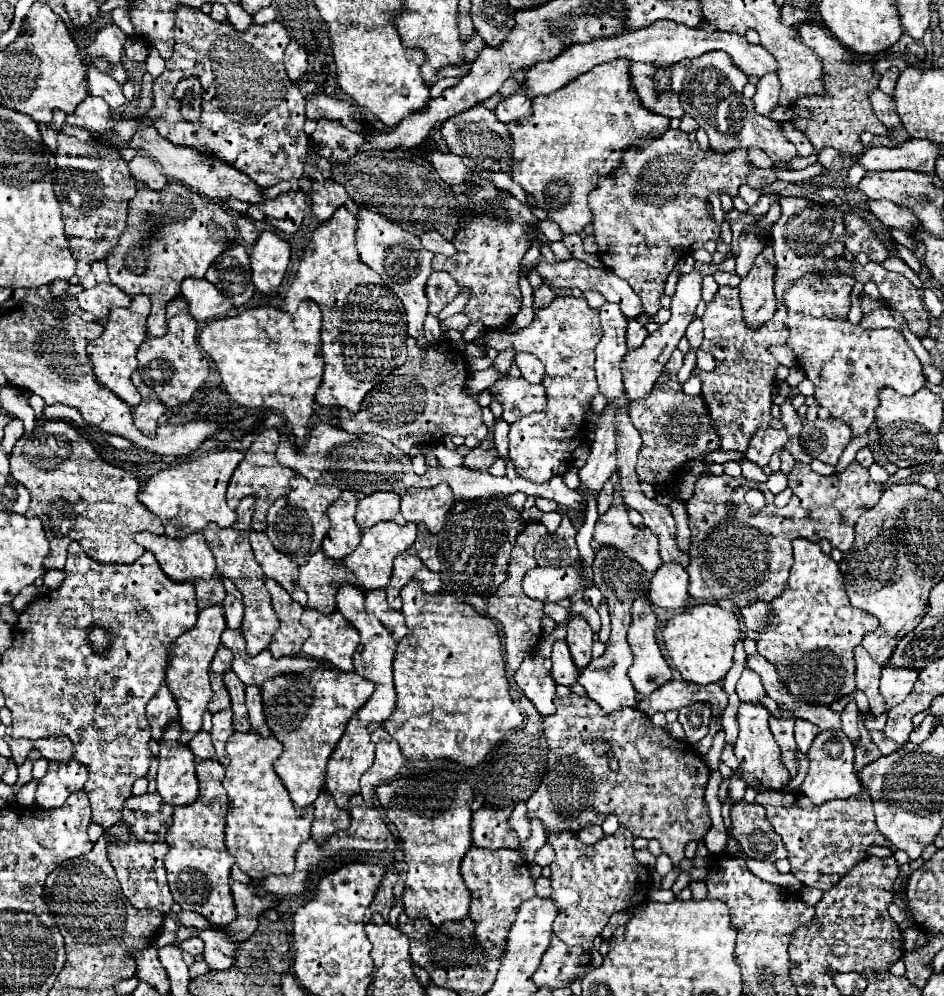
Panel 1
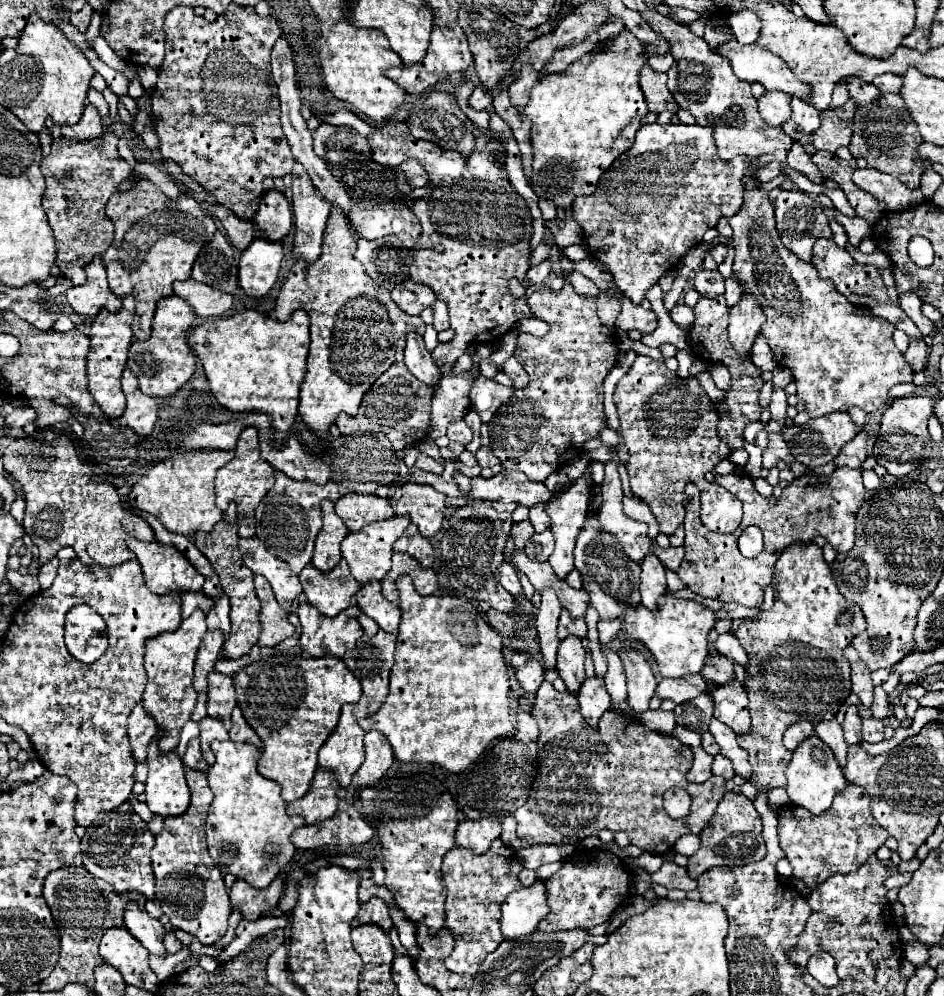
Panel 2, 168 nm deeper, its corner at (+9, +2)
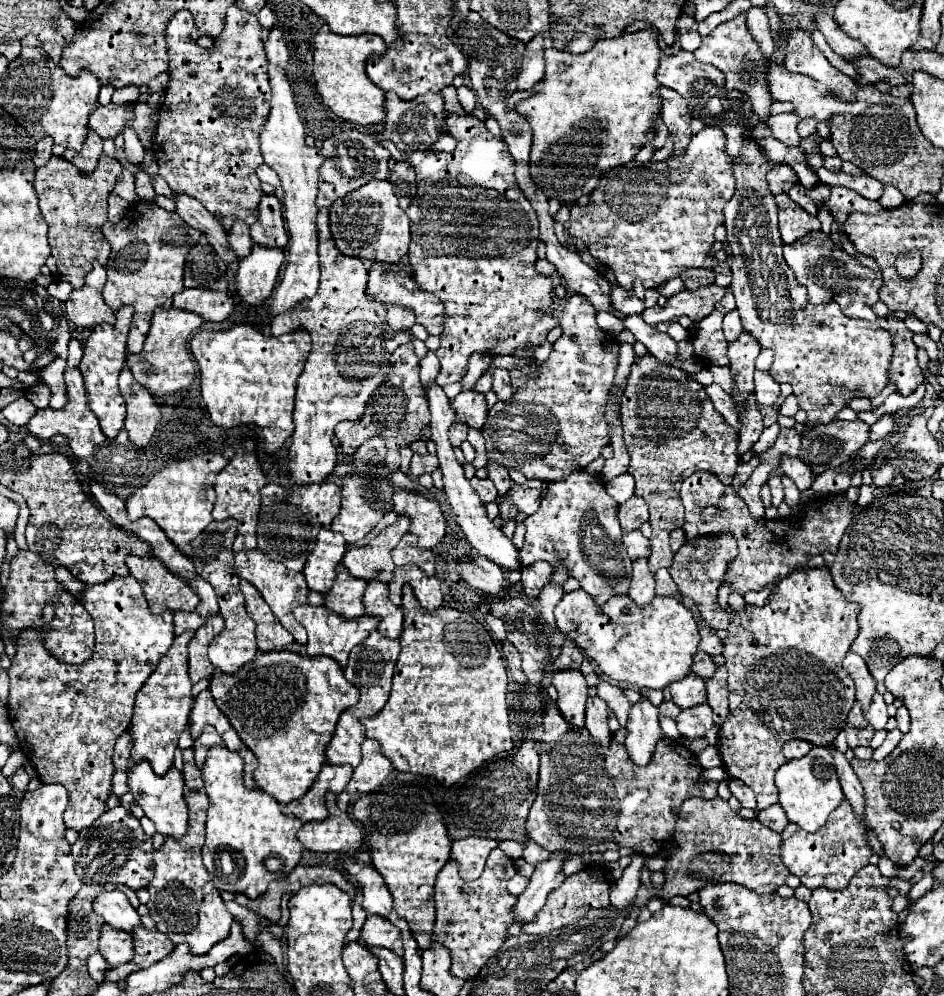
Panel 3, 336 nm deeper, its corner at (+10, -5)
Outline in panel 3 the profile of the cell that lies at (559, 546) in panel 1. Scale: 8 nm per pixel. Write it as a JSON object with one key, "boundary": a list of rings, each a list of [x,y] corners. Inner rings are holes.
{"boundary":[[[536,562],[532,566],[526,566],[522,570],[522,584],[524,584],[524,594],[526,598],[536,598],[546,582],[550,580],[550,566],[544,562]]]}

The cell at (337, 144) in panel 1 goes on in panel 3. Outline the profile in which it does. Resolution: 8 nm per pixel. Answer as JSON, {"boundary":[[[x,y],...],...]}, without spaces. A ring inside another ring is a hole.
{"boundary":[[[348,132],[344,136],[336,136],[324,142],[324,164],[320,168],[320,176],[324,182],[330,182],[336,186],[338,196],[346,196],[352,190],[360,188],[362,184],[368,184],[370,180],[386,180],[390,176],[388,160],[390,152],[378,142],[374,134],[362,134],[362,132]]]}

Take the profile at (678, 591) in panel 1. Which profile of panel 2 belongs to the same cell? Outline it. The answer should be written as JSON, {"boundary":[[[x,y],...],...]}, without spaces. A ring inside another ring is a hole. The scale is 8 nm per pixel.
{"boundary":[[[649,553],[641,563],[639,591],[641,591],[641,605],[645,605],[647,609],[655,609],[659,597],[667,593],[665,571],[667,571],[665,565],[653,553]]]}

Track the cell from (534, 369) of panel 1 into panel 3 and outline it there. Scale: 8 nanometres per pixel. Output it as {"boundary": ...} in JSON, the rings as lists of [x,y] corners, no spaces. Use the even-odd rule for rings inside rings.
{"boundary":[[[496,368],[492,374],[492,390],[496,392],[498,400],[506,402],[512,396],[512,386],[510,386],[510,372],[504,368]]]}

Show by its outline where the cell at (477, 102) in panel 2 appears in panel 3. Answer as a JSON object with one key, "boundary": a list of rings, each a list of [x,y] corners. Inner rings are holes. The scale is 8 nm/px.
{"boundary":[[[450,114],[446,116],[444,128],[456,140],[454,154],[430,150],[406,154],[406,158],[416,168],[418,182],[418,198],[412,200],[406,210],[412,230],[412,242],[408,250],[410,268],[416,284],[424,292],[438,296],[444,304],[444,330],[440,334],[440,348],[434,352],[442,366],[436,378],[438,386],[460,382],[468,370],[468,358],[474,352],[512,356],[516,350],[532,350],[546,340],[546,334],[552,328],[558,326],[558,320],[548,312],[554,284],[550,276],[542,276],[534,268],[536,246],[540,240],[538,218],[514,180],[514,158],[510,156],[504,140],[496,140],[484,122],[476,120],[474,116]],[[436,252],[452,252],[454,256],[436,256]]]}

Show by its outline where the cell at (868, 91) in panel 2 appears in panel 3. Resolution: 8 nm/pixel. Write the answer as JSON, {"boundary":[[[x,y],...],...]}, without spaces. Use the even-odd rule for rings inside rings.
{"boundary":[[[788,28],[786,36],[786,50],[784,50],[784,68],[790,72],[806,74],[822,84],[826,84],[832,92],[842,96],[844,100],[856,100],[854,96],[854,80],[840,70],[836,70],[826,56],[816,48],[808,30],[802,28]]]}

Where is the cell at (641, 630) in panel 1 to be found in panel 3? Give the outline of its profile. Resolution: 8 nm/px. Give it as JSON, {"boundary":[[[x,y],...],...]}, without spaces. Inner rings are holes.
{"boundary":[[[640,698],[640,702],[630,708],[626,730],[626,750],[632,762],[636,766],[646,766],[658,740],[664,738],[664,732],[658,724],[658,708],[646,698]]]}

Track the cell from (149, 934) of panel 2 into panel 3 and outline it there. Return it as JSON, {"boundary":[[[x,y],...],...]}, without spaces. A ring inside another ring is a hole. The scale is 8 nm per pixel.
{"boundary":[[[120,890],[102,892],[100,896],[94,898],[92,908],[94,908],[94,912],[98,912],[98,916],[102,916],[104,922],[108,922],[114,928],[132,932],[132,928],[136,928],[140,924],[138,912],[130,906],[126,894]]]}

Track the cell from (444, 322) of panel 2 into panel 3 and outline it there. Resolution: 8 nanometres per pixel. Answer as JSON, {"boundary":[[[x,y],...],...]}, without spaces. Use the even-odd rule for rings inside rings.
{"boundary":[[[374,262],[368,270],[368,286],[366,286],[366,294],[368,298],[372,300],[378,300],[382,304],[400,304],[400,306],[406,306],[410,308],[414,314],[416,314],[416,322],[420,326],[426,328],[428,334],[432,336],[440,336],[442,334],[442,302],[438,300],[438,296],[434,294],[428,294],[428,292],[422,292],[418,288],[418,284],[414,282],[412,274],[406,272],[406,270],[400,270],[400,268],[394,268],[390,264],[380,264],[380,262]]]}

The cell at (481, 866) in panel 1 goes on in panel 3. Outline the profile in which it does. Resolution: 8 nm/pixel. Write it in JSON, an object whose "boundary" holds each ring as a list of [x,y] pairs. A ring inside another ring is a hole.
{"boundary":[[[452,860],[438,872],[434,884],[436,922],[432,938],[450,950],[450,972],[456,978],[474,978],[486,960],[490,960],[490,956],[504,944],[504,934],[514,922],[514,904],[518,900],[506,892],[506,882],[508,878],[502,878],[500,874],[482,874],[478,880],[466,882],[458,876],[458,864]]]}

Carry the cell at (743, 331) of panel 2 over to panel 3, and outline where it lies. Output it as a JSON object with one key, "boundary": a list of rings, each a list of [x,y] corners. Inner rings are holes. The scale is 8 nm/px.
{"boundary":[[[742,332],[742,336],[728,346],[728,360],[730,360],[730,372],[734,380],[734,388],[730,392],[734,404],[742,410],[744,402],[754,392],[754,380],[752,374],[756,370],[756,356],[762,348],[758,348],[758,342],[748,334]]]}

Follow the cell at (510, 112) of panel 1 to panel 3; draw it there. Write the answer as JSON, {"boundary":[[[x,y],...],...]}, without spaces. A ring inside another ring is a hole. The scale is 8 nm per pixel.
{"boundary":[[[542,34],[534,36],[534,40],[530,40],[526,44],[524,50],[524,60],[522,60],[522,70],[518,76],[518,90],[532,90],[532,86],[536,82],[542,80],[544,76],[544,46],[542,46]]]}

